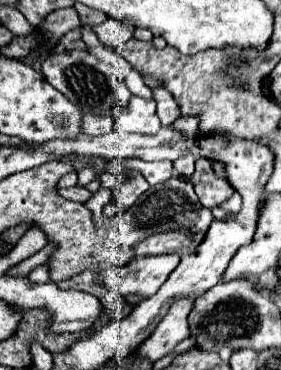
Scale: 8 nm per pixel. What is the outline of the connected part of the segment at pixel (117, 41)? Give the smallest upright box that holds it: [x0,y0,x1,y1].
[94,18,130,48]

